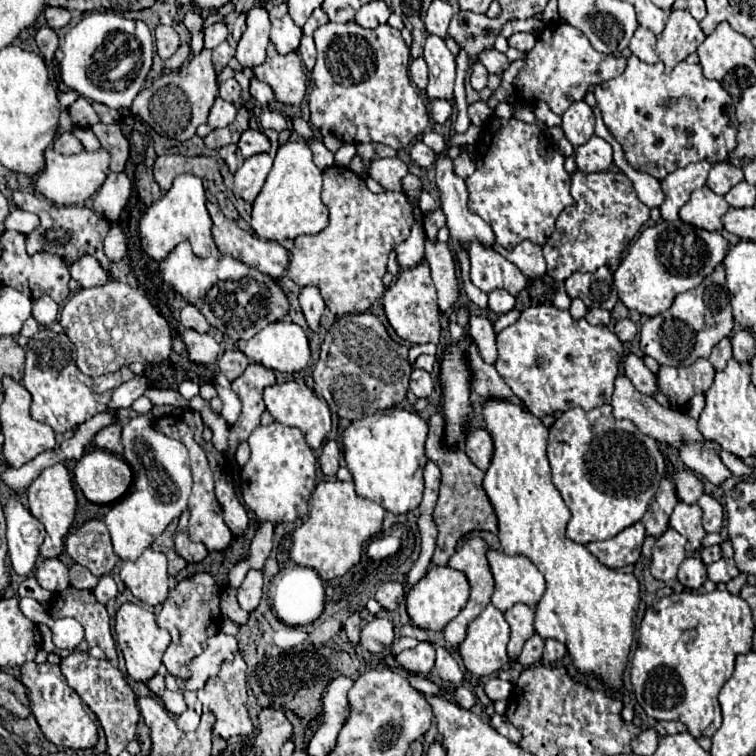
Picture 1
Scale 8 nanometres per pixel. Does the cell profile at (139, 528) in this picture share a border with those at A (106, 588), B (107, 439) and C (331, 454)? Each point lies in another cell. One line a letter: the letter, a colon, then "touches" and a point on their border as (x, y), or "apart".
A: apart
B: touches (121, 439)
C: apart

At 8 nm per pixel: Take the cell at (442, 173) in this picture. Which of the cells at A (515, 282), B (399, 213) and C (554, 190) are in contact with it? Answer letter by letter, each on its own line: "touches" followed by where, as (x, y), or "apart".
A: touches (479, 242)
B: apart
C: touches (476, 214)

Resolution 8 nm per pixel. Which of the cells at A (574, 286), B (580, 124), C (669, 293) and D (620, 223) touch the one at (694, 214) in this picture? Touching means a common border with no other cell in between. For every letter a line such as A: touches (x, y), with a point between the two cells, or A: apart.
A: apart
B: apart
C: touches (699, 227)
D: apart

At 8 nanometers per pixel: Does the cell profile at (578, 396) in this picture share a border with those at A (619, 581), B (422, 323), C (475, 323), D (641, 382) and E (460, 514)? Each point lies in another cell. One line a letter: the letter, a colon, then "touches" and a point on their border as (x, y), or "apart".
A: touches (532, 414)
B: apart
C: touches (497, 348)
D: touches (621, 361)
E: apart

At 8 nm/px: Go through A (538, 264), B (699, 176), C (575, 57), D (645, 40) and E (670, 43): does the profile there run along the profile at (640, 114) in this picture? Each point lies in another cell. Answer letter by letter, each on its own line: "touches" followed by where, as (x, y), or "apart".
A: apart
B: touches (687, 165)
C: touches (613, 77)
D: touches (644, 61)
E: touches (672, 68)

